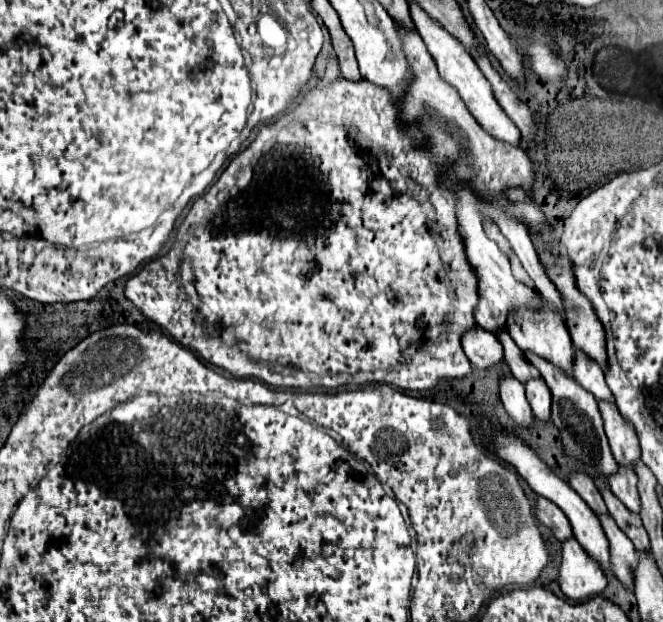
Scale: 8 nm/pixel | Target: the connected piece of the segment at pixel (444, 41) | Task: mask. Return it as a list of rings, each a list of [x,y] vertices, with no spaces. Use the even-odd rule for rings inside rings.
[[[414,2],[410,8],[410,16],[412,16],[412,22],[414,22],[420,38],[424,40],[430,56],[434,58],[440,76],[458,90],[460,98],[464,100],[464,104],[468,106],[468,110],[476,118],[476,122],[480,126],[484,126],[484,130],[488,130],[488,134],[492,134],[496,140],[506,142],[510,146],[520,146],[520,138],[522,138],[520,130],[508,118],[508,114],[504,114],[504,110],[500,110],[500,104],[496,102],[496,98],[492,94],[492,86],[488,86],[488,82],[486,82],[484,74],[480,74],[480,68],[476,66],[476,62],[464,52],[464,46],[460,46],[460,42],[456,42],[456,38],[446,34],[446,30],[440,28],[438,22],[428,18],[428,14],[424,14],[424,10],[420,6],[416,6]]]

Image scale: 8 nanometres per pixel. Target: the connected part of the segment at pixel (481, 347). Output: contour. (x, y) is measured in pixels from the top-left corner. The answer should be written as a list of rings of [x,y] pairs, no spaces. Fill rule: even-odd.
[[[480,326],[474,330],[468,330],[462,336],[462,348],[472,362],[474,368],[478,370],[488,370],[496,368],[504,362],[504,350],[494,334],[488,334]]]

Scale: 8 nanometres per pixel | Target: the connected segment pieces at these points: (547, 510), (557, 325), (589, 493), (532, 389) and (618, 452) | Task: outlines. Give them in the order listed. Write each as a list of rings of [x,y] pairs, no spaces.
[[[538,498],[538,508],[536,508],[536,516],[538,520],[548,526],[554,536],[560,540],[560,542],[566,542],[572,538],[572,526],[566,518],[566,514],[554,504],[554,502],[548,502],[546,498]]]
[[[520,310],[520,312],[514,312],[508,318],[508,332],[522,352],[534,352],[536,356],[540,356],[540,358],[552,362],[556,368],[560,368],[566,376],[572,376],[576,352],[574,352],[568,328],[556,312],[550,312],[550,310]]]
[[[578,472],[570,476],[570,486],[580,494],[580,498],[596,512],[596,514],[608,514],[608,508],[604,504],[604,498],[600,494],[600,490],[596,488],[596,484],[592,482],[592,478],[588,478],[586,474]]]
[[[544,380],[526,382],[526,398],[532,406],[534,418],[540,422],[550,420],[550,390]]]
[[[598,402],[602,418],[604,418],[604,430],[612,448],[612,454],[616,462],[624,468],[634,470],[636,464],[640,462],[640,446],[636,432],[632,426],[620,416],[618,408],[608,404],[608,402]]]

